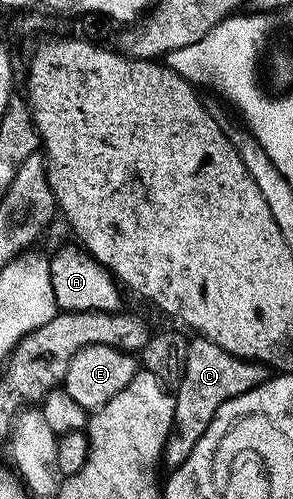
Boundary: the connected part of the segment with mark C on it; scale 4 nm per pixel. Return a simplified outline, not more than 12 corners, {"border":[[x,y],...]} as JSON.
{"border":[[203,336],[188,342],[164,466],[181,466],[225,401],[270,375]]}

